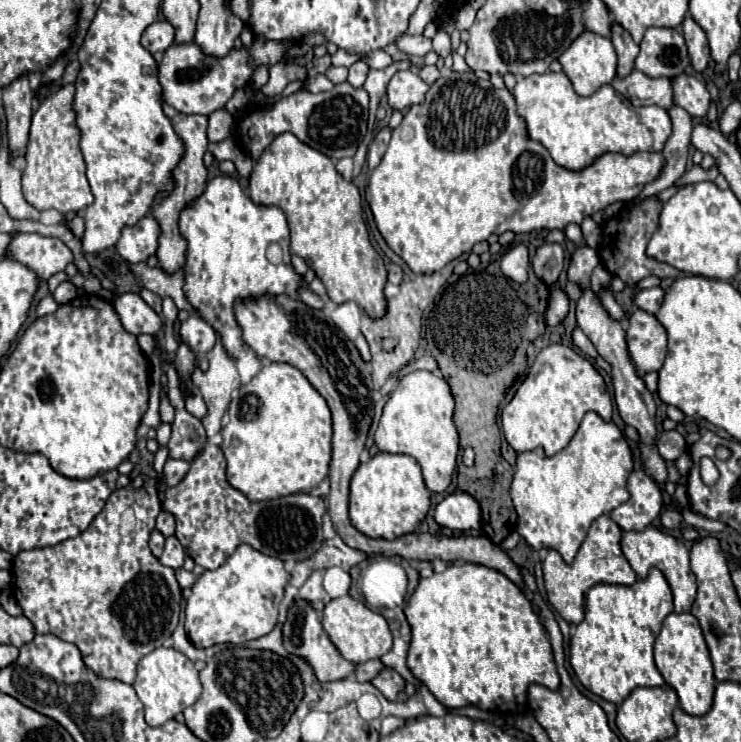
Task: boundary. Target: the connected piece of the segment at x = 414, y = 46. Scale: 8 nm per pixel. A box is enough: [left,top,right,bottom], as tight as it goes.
[397,35,433,57]

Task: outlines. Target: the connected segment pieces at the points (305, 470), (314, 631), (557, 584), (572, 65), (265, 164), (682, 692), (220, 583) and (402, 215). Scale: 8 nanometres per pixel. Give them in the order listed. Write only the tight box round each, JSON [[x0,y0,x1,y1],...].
[[223,363,331,501],[283,601,357,683],[543,515,637,623],[559,31,615,95],[249,133,387,319],[655,613,717,715],[185,545,291,647],[367,69,663,273]]

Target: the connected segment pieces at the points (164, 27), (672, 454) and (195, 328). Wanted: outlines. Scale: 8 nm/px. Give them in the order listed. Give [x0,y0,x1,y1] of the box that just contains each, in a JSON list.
[[141,21,175,53],[657,431,685,461],[181,313,215,353]]

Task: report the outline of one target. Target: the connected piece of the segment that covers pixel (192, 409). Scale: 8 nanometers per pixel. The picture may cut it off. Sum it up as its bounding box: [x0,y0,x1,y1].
[185,393,207,417]

